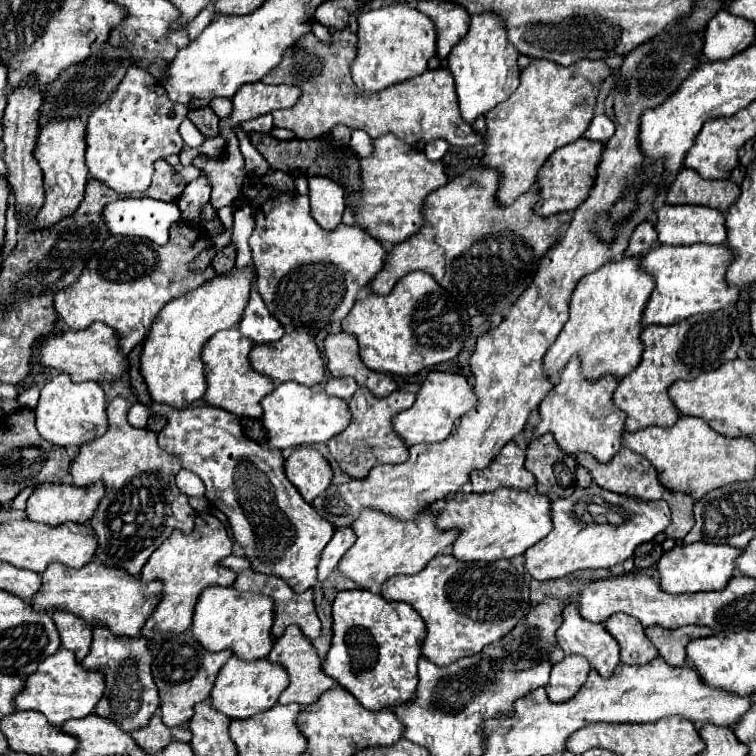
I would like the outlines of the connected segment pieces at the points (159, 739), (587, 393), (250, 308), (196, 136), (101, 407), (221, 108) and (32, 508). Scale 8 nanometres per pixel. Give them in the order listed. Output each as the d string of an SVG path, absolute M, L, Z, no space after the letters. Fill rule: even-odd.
M154 716L150 720L150 724L142 730L136 730L132 734L134 742L148 754L158 754L160 750L164 750L170 742L174 740L182 740L182 742L188 742L190 740L190 734L184 726L180 728L168 728L162 724L160 716ZM180 732L186 732L186 734L180 734Z
M574 356L560 374L558 384L548 392L548 396L540 402L540 422L534 428L536 436L546 432L554 434L560 450L568 456L576 456L578 452L592 454L598 462L610 462L614 454L622 446L622 432L626 416L614 406L612 392L618 386L618 378L606 376L598 382L588 382L582 376L580 362Z
M254 286L250 290L250 300L244 308L238 330L246 338L250 338L254 344L272 344L272 342L280 340L284 334L282 324L278 324L278 320L274 320L274 316L270 316L270 312L266 310L266 306Z
M188 117L182 121L179 127L180 135L185 145L191 148L199 147L205 141L205 137L199 132Z
M56 374L44 384L36 412L36 428L44 440L56 446L86 444L106 432L106 398L98 382L72 382L66 374Z
M214 98L214 100L210 102L210 106L212 106L212 110L218 114L218 118L226 118L226 116L232 112L232 102L226 100L226 98Z
M44 482L28 498L28 502L26 502L26 516L32 522L42 522L42 524L50 524L50 526L60 526L60 524L66 524L66 522L86 524L94 516L94 510L98 508L102 496L104 496L102 482L96 482L96 484L86 486L86 488L74 488L70 484L50 484L50 482Z

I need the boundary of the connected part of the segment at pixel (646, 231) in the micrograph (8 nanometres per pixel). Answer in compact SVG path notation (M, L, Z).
M644 220L642 224L638 224L628 240L628 248L624 252L624 256L644 256L646 252L650 252L650 248L656 242L656 230L654 224L650 224L648 220Z

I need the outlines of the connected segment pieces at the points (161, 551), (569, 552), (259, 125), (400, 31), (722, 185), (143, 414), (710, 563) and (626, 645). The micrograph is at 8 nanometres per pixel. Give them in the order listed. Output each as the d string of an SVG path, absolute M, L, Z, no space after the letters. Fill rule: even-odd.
M196 514L196 526L192 534L184 534L174 530L172 536L150 556L146 566L142 568L140 580L142 582L162 582L162 600L158 602L156 610L146 620L140 636L152 644L166 642L170 636L184 632L192 624L192 614L198 596L208 586L232 586L234 572L220 566L218 562L230 556L232 542L226 534L224 524L212 514Z
M592 484L578 488L570 498L552 500L550 518L554 524L550 534L524 552L524 570L540 582L562 578L576 570L622 564L638 544L650 542L670 524L670 508L662 500L638 502Z
M270 114L260 116L260 118L254 118L254 120L250 120L250 122L244 122L240 128L242 128L244 132L246 132L246 130L248 130L248 132L254 132L254 130L258 130L258 132L270 132Z
M404 2L360 14L356 36L356 58L350 64L350 74L362 92L380 92L396 82L424 74L428 60L436 54L434 24L418 8Z
M682 168L666 192L668 204L698 204L726 212L740 196L732 180L704 180L694 170Z
M136 402L130 406L128 422L144 428L148 414L156 412L168 420L158 434L162 450L180 460L180 466L198 474L206 486L206 498L226 514L236 542L244 548L254 572L282 578L294 592L306 592L316 584L316 566L320 552L330 542L334 528L322 520L284 474L280 450L270 448L244 436L240 420L214 406L188 406L184 410L152 404L146 408Z
M684 544L674 546L672 550L664 552L658 562L658 572L662 580L662 588L668 594L686 594L686 592L712 592L726 588L728 580L734 576L736 558L742 554L740 548L730 544Z
M614 614L606 620L604 628L620 644L622 664L646 664L658 656L654 644L646 638L644 626L626 614Z

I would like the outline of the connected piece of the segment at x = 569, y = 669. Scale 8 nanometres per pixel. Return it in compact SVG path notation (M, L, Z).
M578 654L564 656L560 662L552 666L550 682L546 684L548 698L552 702L570 700L586 682L590 674L590 662Z

